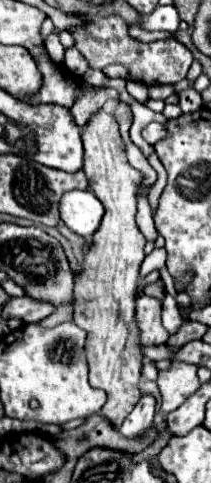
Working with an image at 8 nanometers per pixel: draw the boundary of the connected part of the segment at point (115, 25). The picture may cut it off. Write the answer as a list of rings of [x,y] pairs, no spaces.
[[[96,16],[84,28],[72,30],[72,36],[76,38],[76,48],[88,60],[90,68],[102,70],[110,64],[124,64],[130,70],[132,78],[146,86],[176,84],[176,82],[184,80],[190,70],[190,64],[194,60],[192,52],[176,40],[158,40],[158,42],[150,42],[150,44],[132,40],[128,36],[128,24],[120,16],[108,16],[108,18]]]

